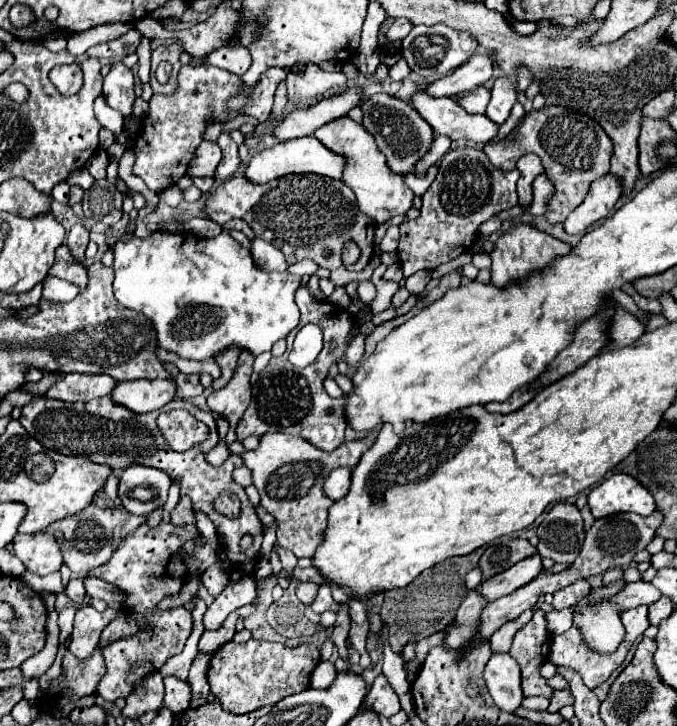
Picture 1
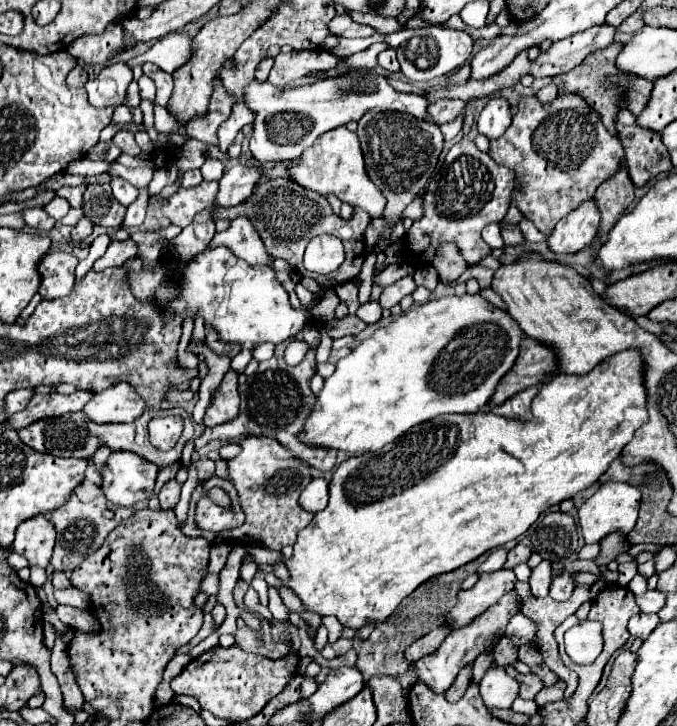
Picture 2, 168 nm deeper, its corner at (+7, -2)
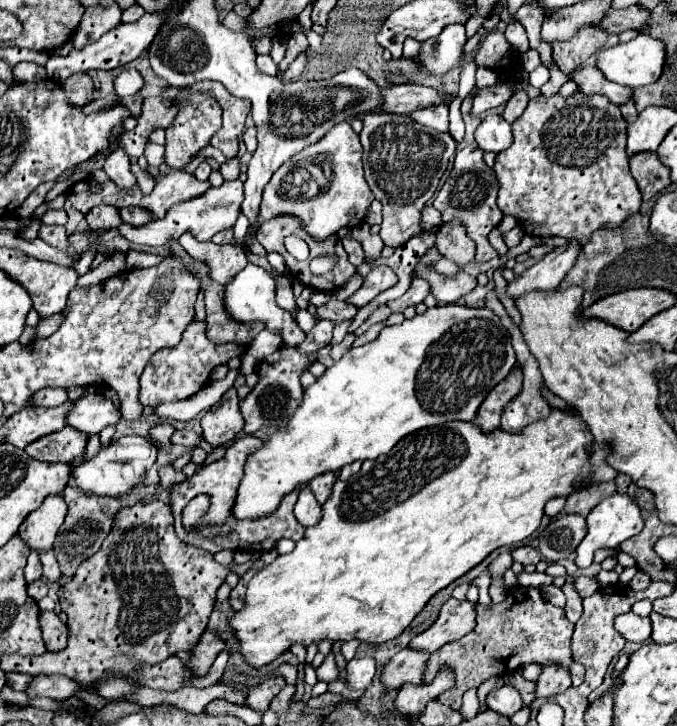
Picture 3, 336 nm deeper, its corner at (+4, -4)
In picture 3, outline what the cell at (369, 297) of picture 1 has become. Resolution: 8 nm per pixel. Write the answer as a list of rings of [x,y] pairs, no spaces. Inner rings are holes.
[[[320,320],[319,323],[306,334],[306,338],[299,345],[299,351],[303,354],[310,355],[311,353],[320,350],[326,346],[332,339],[332,332],[335,324],[329,320]]]

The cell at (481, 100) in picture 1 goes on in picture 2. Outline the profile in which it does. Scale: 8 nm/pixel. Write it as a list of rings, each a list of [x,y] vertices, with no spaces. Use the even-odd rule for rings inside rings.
[[[444,98],[444,100],[438,100],[438,102],[430,104],[430,114],[434,114],[434,122],[436,124],[444,124],[444,122],[454,120],[458,114],[466,112],[466,106],[468,104],[464,100]]]

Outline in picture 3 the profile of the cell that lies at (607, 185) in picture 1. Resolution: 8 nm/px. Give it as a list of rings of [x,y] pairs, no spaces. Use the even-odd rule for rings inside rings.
[[[571,240],[569,246],[559,246],[553,252],[549,252],[545,258],[541,258],[535,266],[525,270],[521,276],[517,276],[513,282],[507,284],[507,296],[517,300],[531,290],[551,292],[555,290],[569,268],[573,266],[573,260],[577,258],[581,250],[581,244],[577,240]]]

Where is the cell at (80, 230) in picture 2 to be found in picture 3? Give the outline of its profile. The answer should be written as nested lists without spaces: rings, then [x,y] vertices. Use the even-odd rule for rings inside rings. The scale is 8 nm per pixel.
[[[95,206],[89,214],[85,214],[89,230],[107,230],[107,228],[117,228],[121,224],[119,208],[115,206]]]

